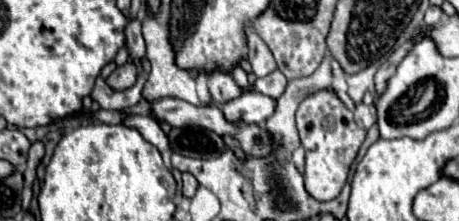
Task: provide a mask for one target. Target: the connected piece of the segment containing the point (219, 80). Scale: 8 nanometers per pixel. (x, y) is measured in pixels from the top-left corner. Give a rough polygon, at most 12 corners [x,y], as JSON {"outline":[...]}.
{"outline":[[212,72],[208,88],[214,104],[226,104],[242,88],[226,72]]}

